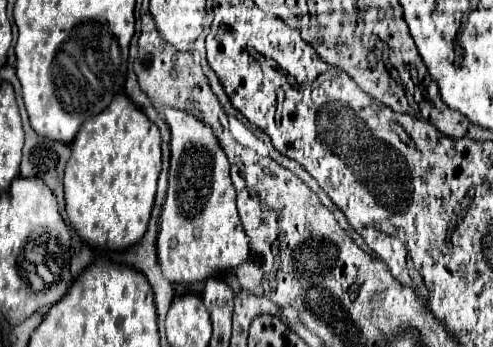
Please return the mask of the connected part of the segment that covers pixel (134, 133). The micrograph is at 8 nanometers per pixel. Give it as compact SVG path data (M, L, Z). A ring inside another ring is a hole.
M117 94L113 102L89 122L81 124L77 138L71 142L71 158L65 168L65 202L67 216L79 236L97 248L121 250L137 244L149 222L153 200L157 192L157 178L161 172L161 136L159 128L125 96Z

